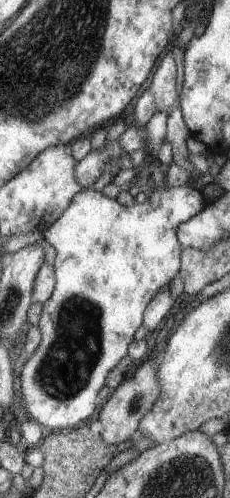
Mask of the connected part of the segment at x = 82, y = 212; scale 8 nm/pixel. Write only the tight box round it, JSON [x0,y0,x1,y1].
[20,184,205,432]

